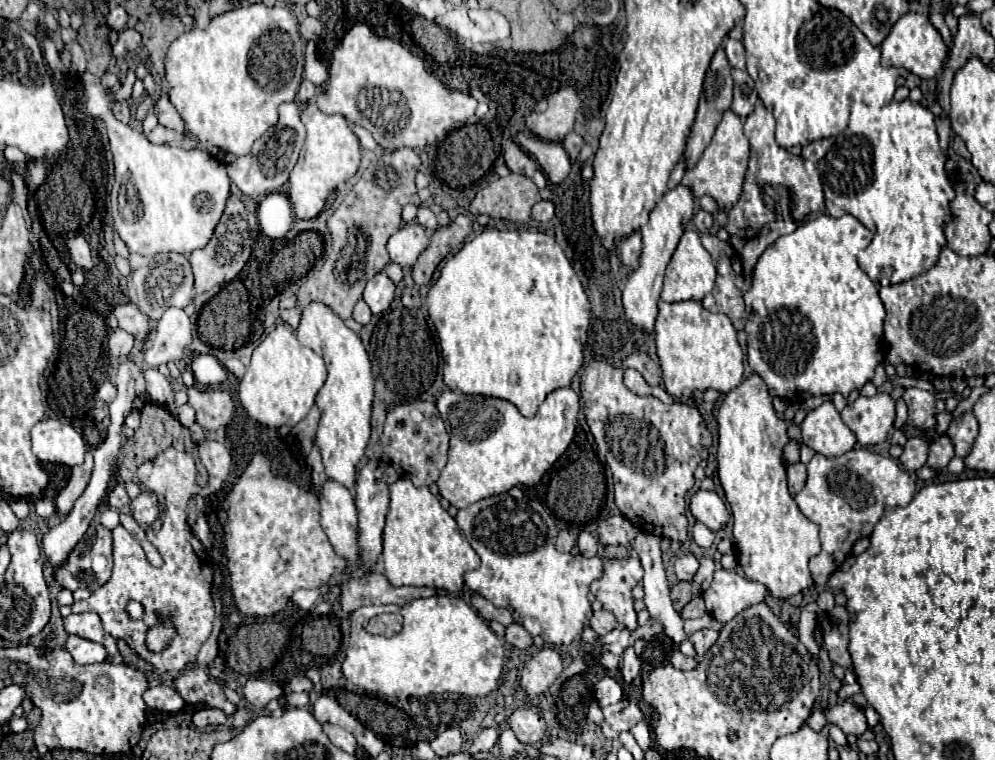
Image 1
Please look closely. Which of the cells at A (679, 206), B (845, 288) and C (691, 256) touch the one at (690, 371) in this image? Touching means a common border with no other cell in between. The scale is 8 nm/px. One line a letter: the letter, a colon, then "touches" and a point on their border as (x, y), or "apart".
A: touches (656, 316)
B: touches (745, 361)
C: touches (680, 300)

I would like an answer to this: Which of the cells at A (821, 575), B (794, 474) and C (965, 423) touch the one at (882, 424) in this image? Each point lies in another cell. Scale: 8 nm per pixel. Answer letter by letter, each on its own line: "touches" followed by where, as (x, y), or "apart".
A: touches (865, 445)
B: apart
C: apart

